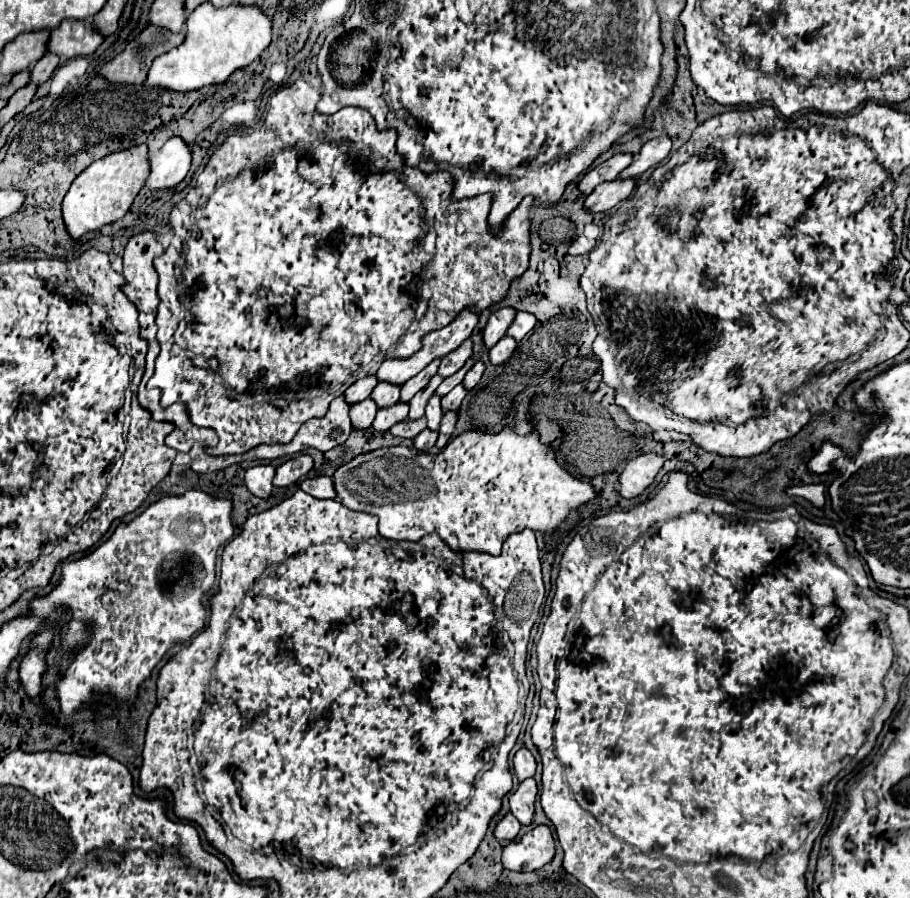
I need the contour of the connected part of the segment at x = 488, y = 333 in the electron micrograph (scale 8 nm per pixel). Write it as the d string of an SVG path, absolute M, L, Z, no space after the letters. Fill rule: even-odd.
M500 308L500 310L492 312L492 316L490 316L490 320L484 328L484 334L482 334L486 348L492 348L506 334L506 330L512 324L514 316L516 316L514 308Z

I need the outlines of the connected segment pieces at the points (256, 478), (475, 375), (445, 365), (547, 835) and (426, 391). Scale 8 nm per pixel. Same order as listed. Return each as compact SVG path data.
M262 464L246 470L246 488L258 496L258 498L268 498L272 494L272 478L274 478L274 466Z
M476 362L476 364L466 372L466 376L464 376L464 380L462 380L464 388L466 388L466 390L472 390L472 388L480 382L482 372L484 372L484 364L482 364L482 362Z
M468 338L460 348L456 348L454 352L450 352L450 354L446 354L446 356L442 358L440 368L438 368L438 374L440 374L442 378L452 376L454 372L458 372L458 370L464 366L464 362L466 362L470 356L472 356L472 340Z
M534 826L518 842L510 842L502 852L502 866L514 872L532 872L554 858L556 846L548 826Z
M434 376L434 378L428 382L428 386L422 388L422 390L410 400L410 416L408 416L408 420L418 420L418 418L424 416L424 408L426 408L426 404L428 404L430 396L434 394L434 390L440 386L440 382L442 382L442 378L440 378L440 376Z

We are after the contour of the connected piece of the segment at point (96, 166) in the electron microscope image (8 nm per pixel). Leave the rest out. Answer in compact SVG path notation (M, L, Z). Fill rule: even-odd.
M144 144L108 154L90 164L72 182L68 194L62 200L62 218L70 238L78 240L86 232L98 230L106 224L120 220L130 210L136 194L142 190L144 180L148 178L148 170L148 148Z

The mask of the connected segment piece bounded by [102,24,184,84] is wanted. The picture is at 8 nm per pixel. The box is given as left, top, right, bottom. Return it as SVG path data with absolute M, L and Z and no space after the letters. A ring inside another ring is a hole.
M148 26L136 40L132 40L124 52L104 64L102 76L114 84L144 84L150 64L160 54L180 46L184 32L170 32L162 26Z

